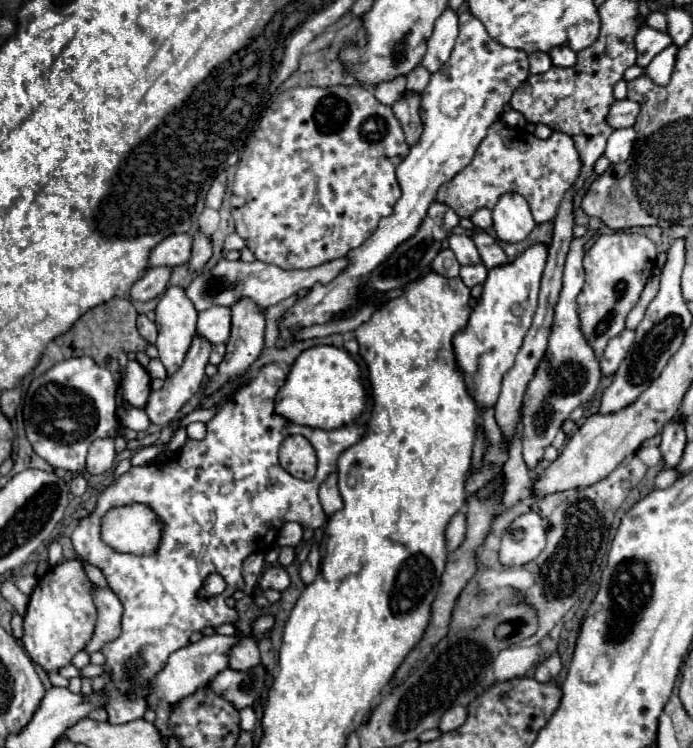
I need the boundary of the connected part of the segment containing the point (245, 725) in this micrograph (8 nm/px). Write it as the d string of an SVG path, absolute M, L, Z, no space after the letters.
M243 708L239 712L239 728L241 730L253 730L255 722L257 722L257 716L255 716L253 708Z

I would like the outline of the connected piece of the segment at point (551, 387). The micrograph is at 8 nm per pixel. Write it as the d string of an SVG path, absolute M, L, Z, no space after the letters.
M589 230L583 238L575 238L571 242L571 250L563 270L563 288L555 304L553 326L547 340L547 352L545 352L545 358L539 362L535 376L527 384L527 390L523 396L523 410L521 410L523 438L521 440L523 440L523 458L529 468L533 468L543 458L545 448L553 442L557 430L569 418L569 414L575 408L591 402L599 390L599 380L601 380L599 358L595 356L593 348L587 344L581 332L579 304L577 304L577 296L583 290L583 280L585 280L585 272L581 268L583 244L591 236L593 236L593 230Z

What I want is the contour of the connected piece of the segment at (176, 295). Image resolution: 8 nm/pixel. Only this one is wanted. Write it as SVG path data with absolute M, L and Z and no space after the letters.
M169 286L155 312L155 324L159 330L155 346L159 350L159 360L163 362L167 374L173 374L183 364L185 352L195 336L197 310L181 286Z

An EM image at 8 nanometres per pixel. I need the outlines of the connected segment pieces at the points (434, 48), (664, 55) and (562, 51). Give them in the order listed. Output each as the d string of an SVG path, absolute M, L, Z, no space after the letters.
M445 10L433 28L431 38L427 40L427 54L423 58L423 68L427 68L431 74L441 70L445 62L449 60L449 54L455 46L459 34L459 24L457 24L457 14L453 10Z
M671 44L667 46L663 52L659 52L653 62L645 68L645 74L659 86L667 86L671 80L671 72L675 68L675 54L677 54L677 46Z
M557 46L557 48L553 48L553 50L549 52L549 56L551 56L551 60L553 60L553 66L563 66L563 68L567 68L567 66L573 66L573 64L577 62L575 52L573 52L571 48L567 48L567 46Z

